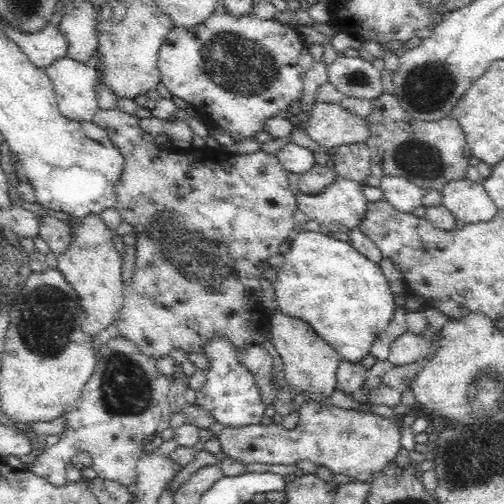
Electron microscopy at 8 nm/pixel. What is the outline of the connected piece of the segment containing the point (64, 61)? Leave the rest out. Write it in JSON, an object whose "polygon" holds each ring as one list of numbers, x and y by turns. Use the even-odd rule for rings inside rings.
{"polygon":[[64,57,46,66,44,73,58,96,62,116,74,121,92,121,99,109,96,97,96,67,89,62]]}

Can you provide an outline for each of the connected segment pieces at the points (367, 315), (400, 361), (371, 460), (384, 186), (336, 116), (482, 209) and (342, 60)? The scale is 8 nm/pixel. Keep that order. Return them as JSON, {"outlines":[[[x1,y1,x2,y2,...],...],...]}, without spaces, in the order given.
{"outlines":[[[306,232,294,234,294,242,283,249,283,262,274,284,278,308,294,318,301,318,344,359,361,361,370,354,371,346,378,334,392,320,396,302,394,292,386,280,378,262,362,254,348,241,328,237,326,232]],[[410,330,396,336,392,343,388,360,393,366,401,366,404,370,428,354,429,343,420,334]],[[310,403,301,406,299,422,292,430,274,423,269,426,256,424,238,428,225,427,218,438,227,457,239,461,242,465,258,462,289,466,308,460,316,466,330,469,334,474,373,482,388,468,396,467,396,456,402,447,402,425,400,417,386,418,334,405]],[[385,173,379,186,385,194,385,199,400,212,412,212,422,205,424,188,420,188,405,176]],[[317,102,307,133,324,146,358,145,370,138,370,127,366,117,341,104]],[[466,177,446,182,440,192,441,204,455,219,462,220,466,225,488,222,494,218,498,209,480,186,480,182,470,181]],[[339,53,336,60,327,65,327,78,346,97,372,101,383,92,382,73,365,56,345,56]]]}

